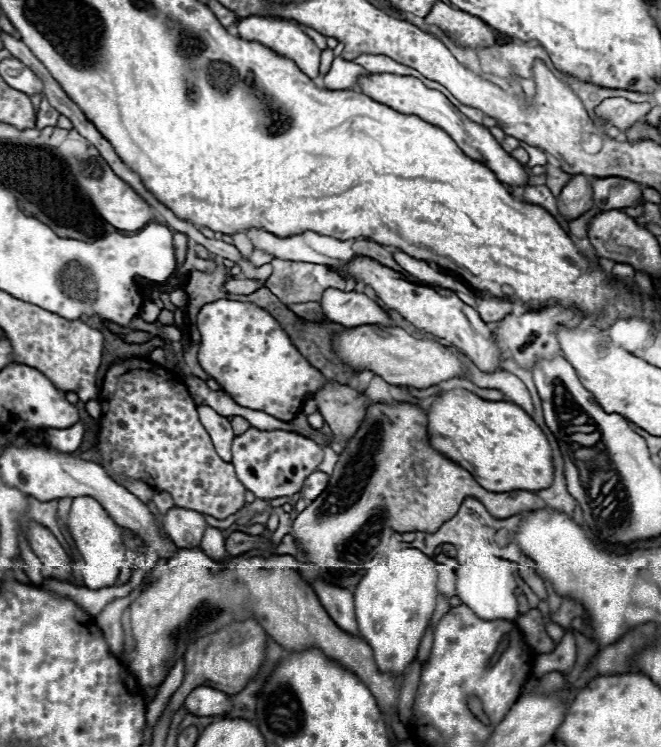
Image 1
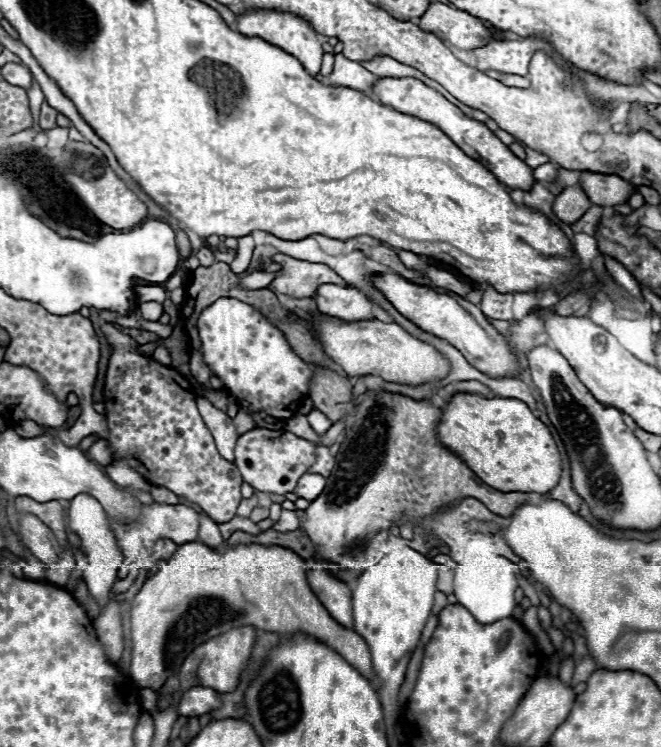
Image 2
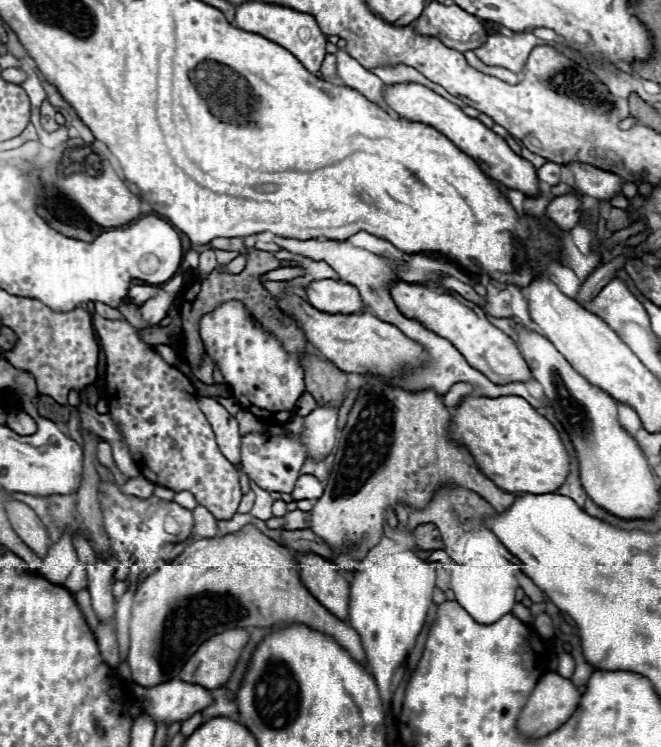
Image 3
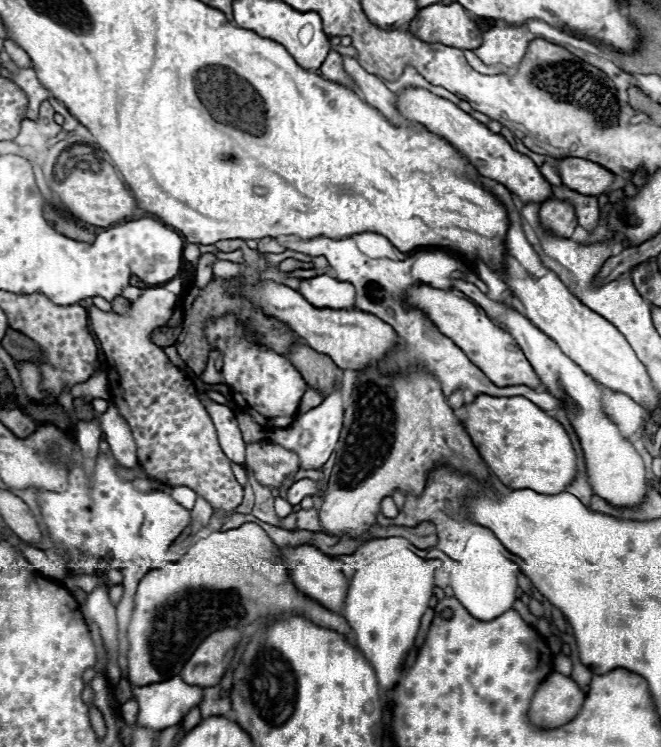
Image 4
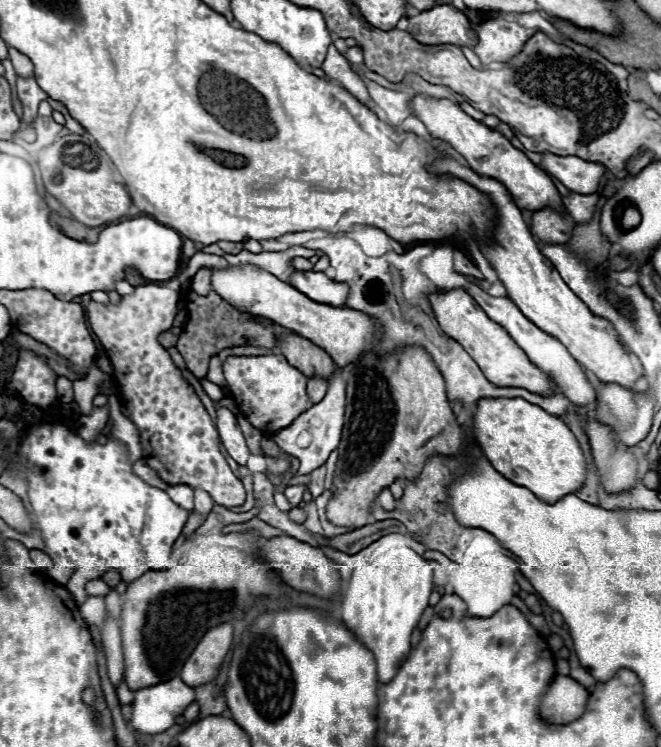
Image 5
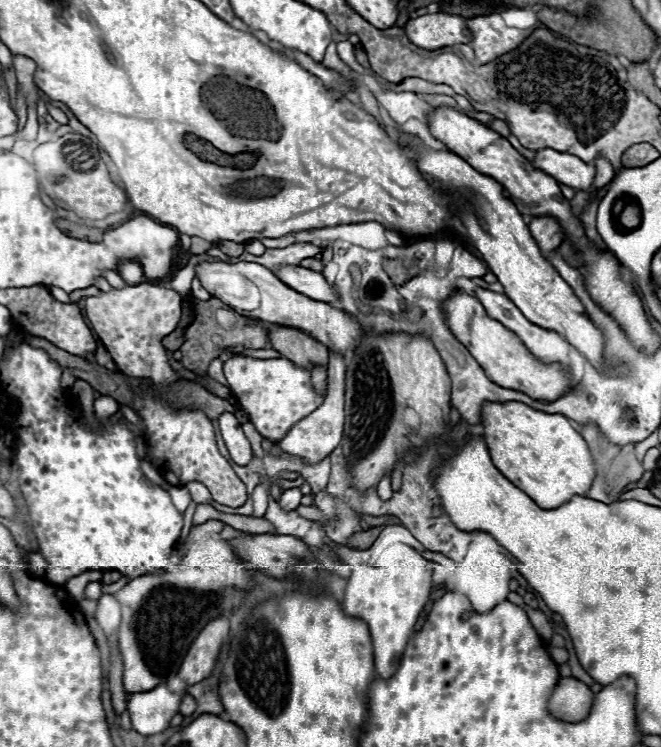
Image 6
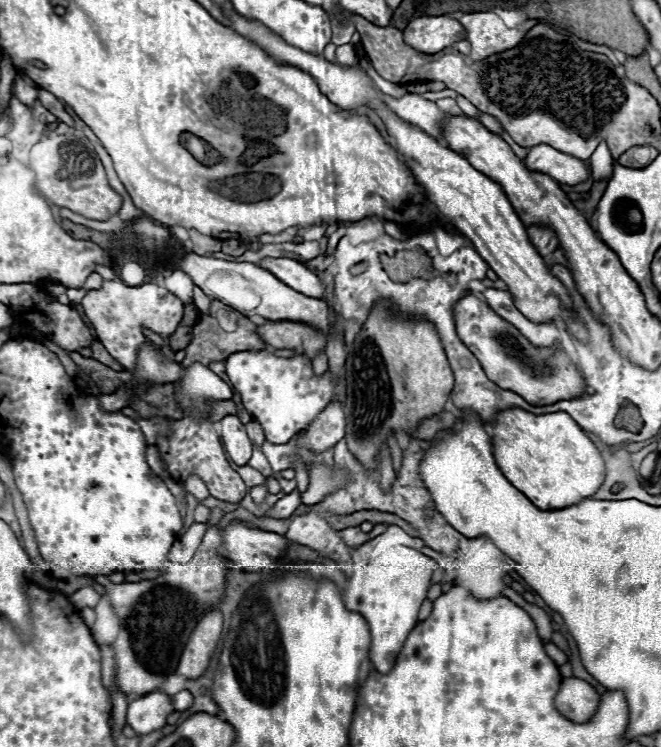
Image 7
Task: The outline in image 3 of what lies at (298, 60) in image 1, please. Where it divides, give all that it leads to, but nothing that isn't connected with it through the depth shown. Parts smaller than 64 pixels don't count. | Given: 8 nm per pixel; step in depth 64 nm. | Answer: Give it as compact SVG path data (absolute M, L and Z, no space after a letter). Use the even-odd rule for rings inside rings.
M246 2L236 8L236 28L252 34L260 34L288 52L292 52L308 72L316 74L320 70L320 64L326 56L326 36L320 32L316 20L310 14L302 14L284 6L266 4L266 2Z

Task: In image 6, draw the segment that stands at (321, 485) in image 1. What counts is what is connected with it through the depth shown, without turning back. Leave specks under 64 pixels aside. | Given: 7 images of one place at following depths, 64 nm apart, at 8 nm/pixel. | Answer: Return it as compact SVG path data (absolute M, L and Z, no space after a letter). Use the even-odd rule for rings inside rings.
M290 488L290 490L284 490L282 494L282 500L278 502L282 510L290 512L290 510L296 510L300 506L300 500L302 500L302 492L300 488Z

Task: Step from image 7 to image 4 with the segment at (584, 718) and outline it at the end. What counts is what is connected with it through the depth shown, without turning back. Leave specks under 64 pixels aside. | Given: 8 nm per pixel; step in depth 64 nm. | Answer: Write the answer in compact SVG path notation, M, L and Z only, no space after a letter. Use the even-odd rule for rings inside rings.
M552 672L544 678L544 682L538 686L530 708L528 708L528 722L536 728L558 728L570 722L582 702L584 692L578 688L578 684L558 672Z

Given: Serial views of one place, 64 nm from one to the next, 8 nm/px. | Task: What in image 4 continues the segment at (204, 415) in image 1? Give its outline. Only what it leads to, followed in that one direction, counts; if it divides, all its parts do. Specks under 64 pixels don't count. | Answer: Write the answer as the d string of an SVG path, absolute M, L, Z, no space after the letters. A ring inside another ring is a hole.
M208 396L202 398L202 404L206 408L206 412L210 414L216 430L218 430L218 440L220 440L220 448L224 450L224 454L234 462L234 464L244 464L244 450L246 444L242 440L242 434L238 430L238 422L234 418L234 412L228 406L216 404L214 400L210 400Z

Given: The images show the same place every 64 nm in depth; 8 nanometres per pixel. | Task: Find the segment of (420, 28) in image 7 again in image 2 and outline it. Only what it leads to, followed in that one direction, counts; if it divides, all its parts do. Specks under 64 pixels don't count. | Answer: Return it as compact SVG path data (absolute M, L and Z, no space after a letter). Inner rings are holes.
M442 2L430 4L426 14L420 18L420 28L426 32L444 32L444 36L460 50L474 50L492 42L492 34L480 18Z

